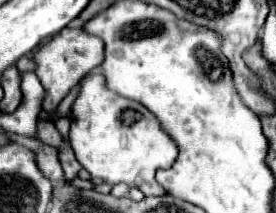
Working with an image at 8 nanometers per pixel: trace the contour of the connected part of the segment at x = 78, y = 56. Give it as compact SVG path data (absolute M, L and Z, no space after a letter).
M64 28L62 32L58 32L52 40L48 40L36 54L34 54L34 62L36 62L36 76L40 78L42 86L46 88L46 98L44 98L44 106L46 112L52 114L58 104L62 102L62 98L96 66L100 66L104 60L104 44L100 38L88 34L84 28Z

